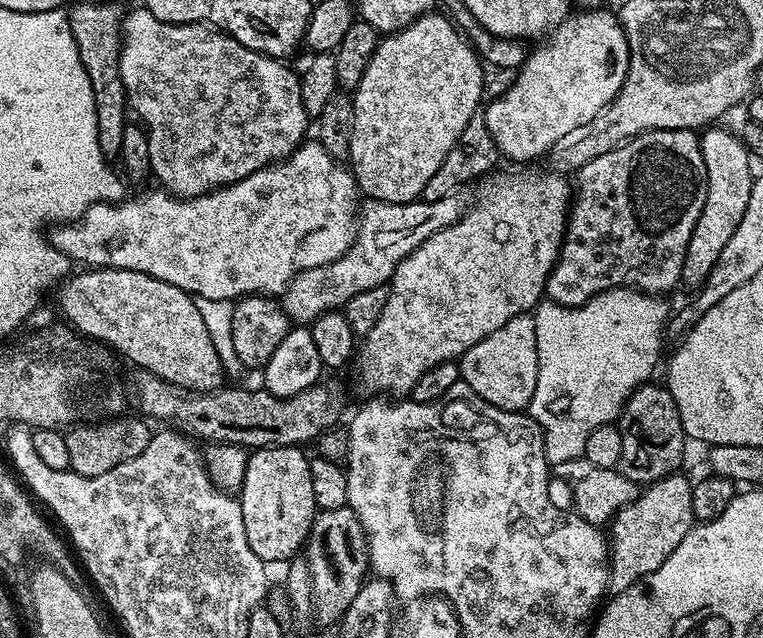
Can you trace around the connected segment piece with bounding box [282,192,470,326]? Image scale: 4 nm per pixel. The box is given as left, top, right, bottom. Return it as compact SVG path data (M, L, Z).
M451 192L449 196L442 198L438 202L430 202L421 198L413 200L410 204L383 204L381 200L368 200L365 205L365 208L363 205L359 209L356 239L349 246L348 253L326 266L318 266L305 272L297 272L295 278L289 282L282 296L284 313L288 315L289 321L300 326L311 325L312 321L317 320L324 312L343 309L344 304L350 302L350 298L354 298L354 294L358 294L362 290L387 285L397 266L410 253L418 250L418 246L422 246L422 242L426 242L426 238L430 238L434 234L438 234L443 228L449 228L450 225L460 221L461 216L470 207L470 200L467 200L464 194L460 192Z

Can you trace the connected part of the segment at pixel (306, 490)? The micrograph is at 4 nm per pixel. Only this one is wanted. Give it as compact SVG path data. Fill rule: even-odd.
M300 446L258 448L249 455L244 467L244 481L238 489L238 499L242 506L242 522L246 522L246 542L250 542L250 550L269 565L279 560L291 561L305 547L312 521L318 513L314 490L310 486L310 460L304 457L304 451Z

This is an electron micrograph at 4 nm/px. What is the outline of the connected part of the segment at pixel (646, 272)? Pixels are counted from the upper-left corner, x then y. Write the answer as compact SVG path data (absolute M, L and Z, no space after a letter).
M655 128L652 132L643 132L641 136L633 136L625 140L620 147L586 162L586 166L578 169L577 180L574 180L574 199L568 213L568 230L564 233L564 241L560 247L560 256L548 276L546 296L551 303L561 304L567 308L577 308L600 292L611 288L631 286L649 294L665 294L672 287L680 284L682 262L686 254L686 246L690 246L690 234L694 234L694 225L698 223L698 214L702 214L702 206L706 202L706 162L702 162L699 135L690 128Z

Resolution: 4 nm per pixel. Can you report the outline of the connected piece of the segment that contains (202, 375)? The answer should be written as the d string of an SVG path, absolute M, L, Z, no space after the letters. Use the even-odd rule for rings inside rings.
M92 268L80 270L77 276L69 275L59 285L59 292L60 312L65 316L63 319L79 335L108 345L113 353L120 355L121 352L129 360L129 365L144 368L150 374L170 382L175 388L185 390L215 390L225 383L222 362L210 340L210 329L203 322L195 299L178 286L170 286L170 282L162 282L138 270Z

